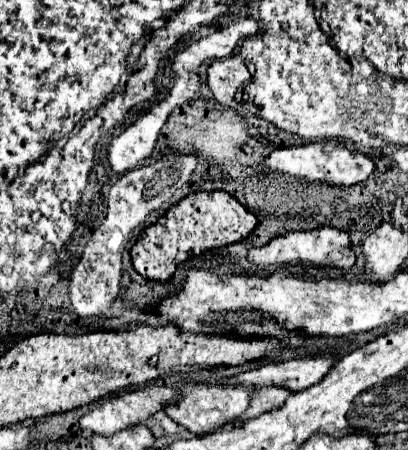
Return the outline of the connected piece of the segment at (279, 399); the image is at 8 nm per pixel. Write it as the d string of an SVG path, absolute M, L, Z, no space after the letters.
M272 386L272 388L252 388L250 392L252 392L250 406L244 410L244 416L240 416L240 420L232 420L232 426L236 426L234 422L242 424L250 418L262 416L264 412L280 408L286 402L286 398L292 394L286 388L276 388L276 386Z

